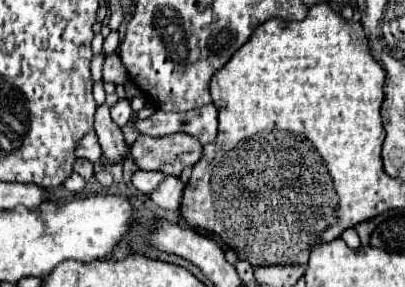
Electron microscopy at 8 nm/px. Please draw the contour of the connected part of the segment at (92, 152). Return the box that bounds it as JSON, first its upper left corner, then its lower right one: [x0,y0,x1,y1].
[76,131,102,161]

